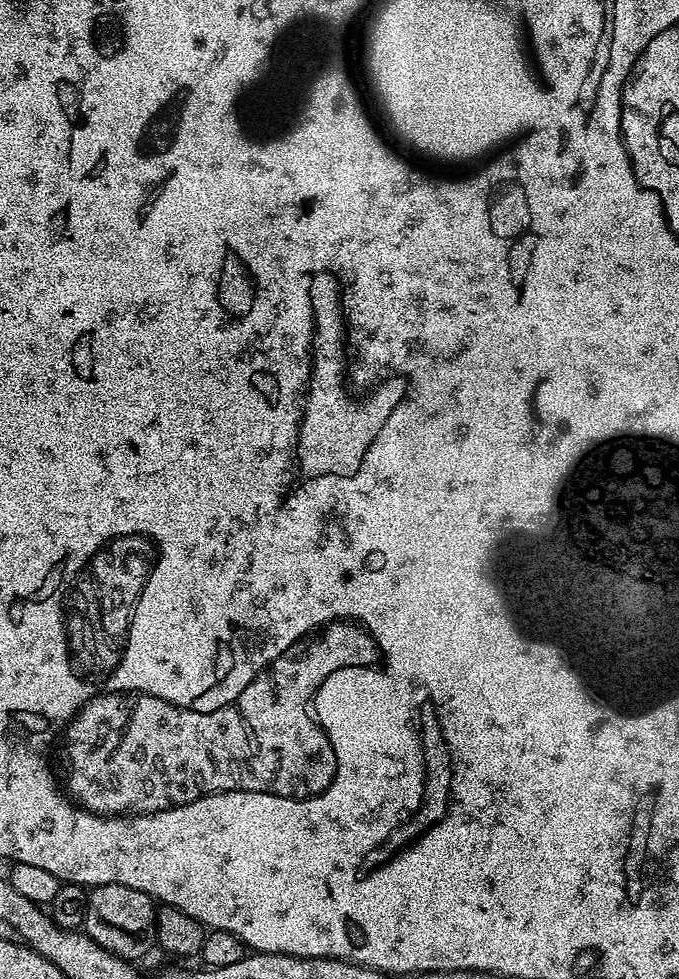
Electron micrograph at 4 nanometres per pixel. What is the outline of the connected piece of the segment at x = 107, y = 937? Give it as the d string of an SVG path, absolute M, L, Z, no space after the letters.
M97 884L88 892L82 931L107 952L129 962L147 954L156 944L156 909L151 896L142 890L117 884Z

